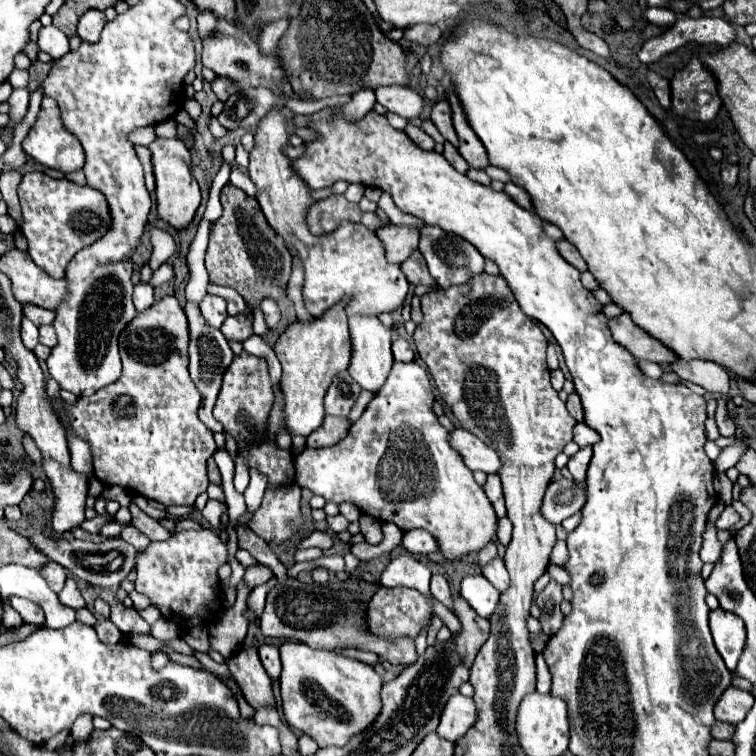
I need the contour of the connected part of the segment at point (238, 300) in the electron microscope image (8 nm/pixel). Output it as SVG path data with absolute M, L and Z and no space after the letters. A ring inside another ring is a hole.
M209 284L207 292L219 294L219 296L223 296L223 298L227 300L227 312L229 312L229 316L239 316L239 314L243 314L243 316L251 316L251 314L249 314L249 306L247 306L247 302L245 302L233 288L225 288L225 286Z

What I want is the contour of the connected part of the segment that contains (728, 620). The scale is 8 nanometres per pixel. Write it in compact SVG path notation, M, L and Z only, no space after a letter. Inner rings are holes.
M717 608L709 612L709 626L711 626L711 634L721 658L725 660L727 668L733 672L731 666L739 662L739 656L746 642L743 620L736 614Z

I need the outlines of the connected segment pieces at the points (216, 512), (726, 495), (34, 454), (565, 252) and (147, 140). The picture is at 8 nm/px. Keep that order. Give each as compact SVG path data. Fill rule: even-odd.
M207 502L207 506L203 508L203 518L215 526L215 528L221 529L221 514L227 510L227 506L223 502Z
M723 472L715 476L713 488L715 488L715 492L719 494L719 498L723 500L723 504L729 506L729 504L731 504L731 482L729 482L729 478L727 478Z
M23 436L23 448L27 450L27 454L37 466L41 466L42 455L37 448L35 442L29 436Z
M561 240L561 242L557 242L557 248L559 248L559 254L561 254L569 264L573 264L579 272L587 272L587 270L589 270L589 268L587 268L587 262L581 258L579 250L577 250L573 244L569 244L567 240Z
M151 126L139 128L139 130L135 130L135 132L129 134L129 140L131 140L133 144L141 144L141 146L149 146L155 138L157 138L157 136L155 136L155 130L153 130Z

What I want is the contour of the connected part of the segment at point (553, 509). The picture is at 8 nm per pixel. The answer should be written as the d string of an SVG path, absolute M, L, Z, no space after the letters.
M561 478L549 484L541 514L551 522L551 524L561 524L565 518L577 514L587 500L587 490L583 484L571 480L571 478Z

